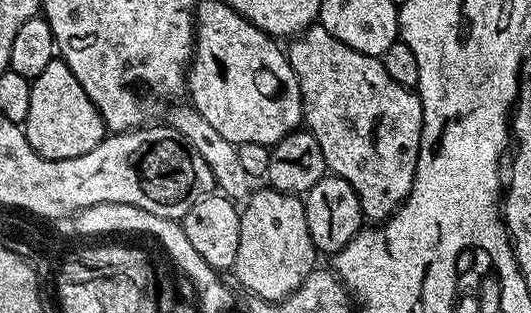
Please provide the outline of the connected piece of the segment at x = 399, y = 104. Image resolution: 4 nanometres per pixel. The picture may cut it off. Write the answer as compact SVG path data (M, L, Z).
M317 22L289 44L290 65L300 82L302 118L324 150L327 169L356 190L367 221L388 219L414 185L422 133L422 103L417 91L394 81L379 57L344 46Z

